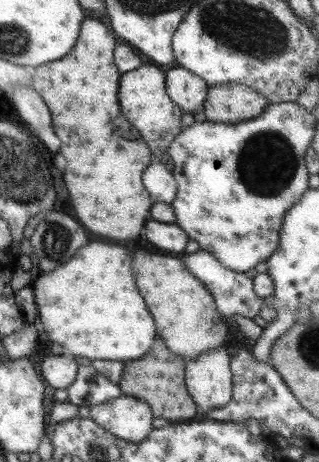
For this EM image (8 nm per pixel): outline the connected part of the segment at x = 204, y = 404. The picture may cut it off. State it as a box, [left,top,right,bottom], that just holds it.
[184,346,231,413]

